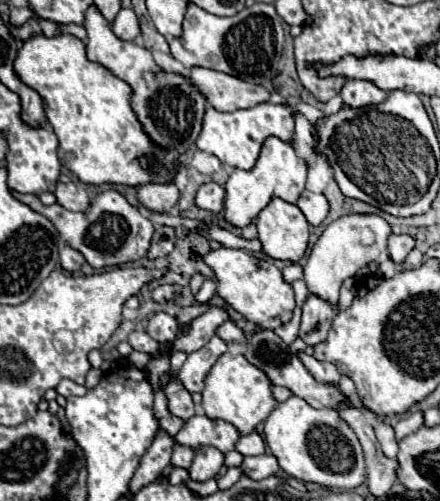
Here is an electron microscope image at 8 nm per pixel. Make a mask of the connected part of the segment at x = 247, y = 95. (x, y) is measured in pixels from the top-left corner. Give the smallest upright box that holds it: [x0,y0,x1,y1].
[183,68,269,112]

